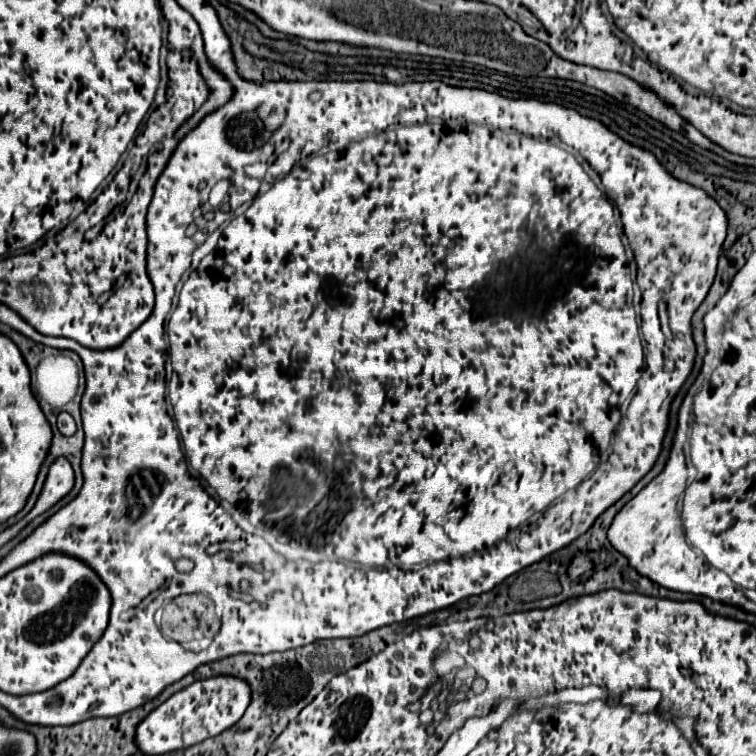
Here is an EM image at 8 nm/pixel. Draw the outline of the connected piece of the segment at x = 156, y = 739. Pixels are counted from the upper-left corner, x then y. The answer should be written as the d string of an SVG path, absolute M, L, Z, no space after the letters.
M212 676L196 680L188 688L172 694L142 720L136 732L136 744L144 754L168 754L204 742L206 738L218 736L226 728L234 726L246 712L250 696L250 684L238 676Z

